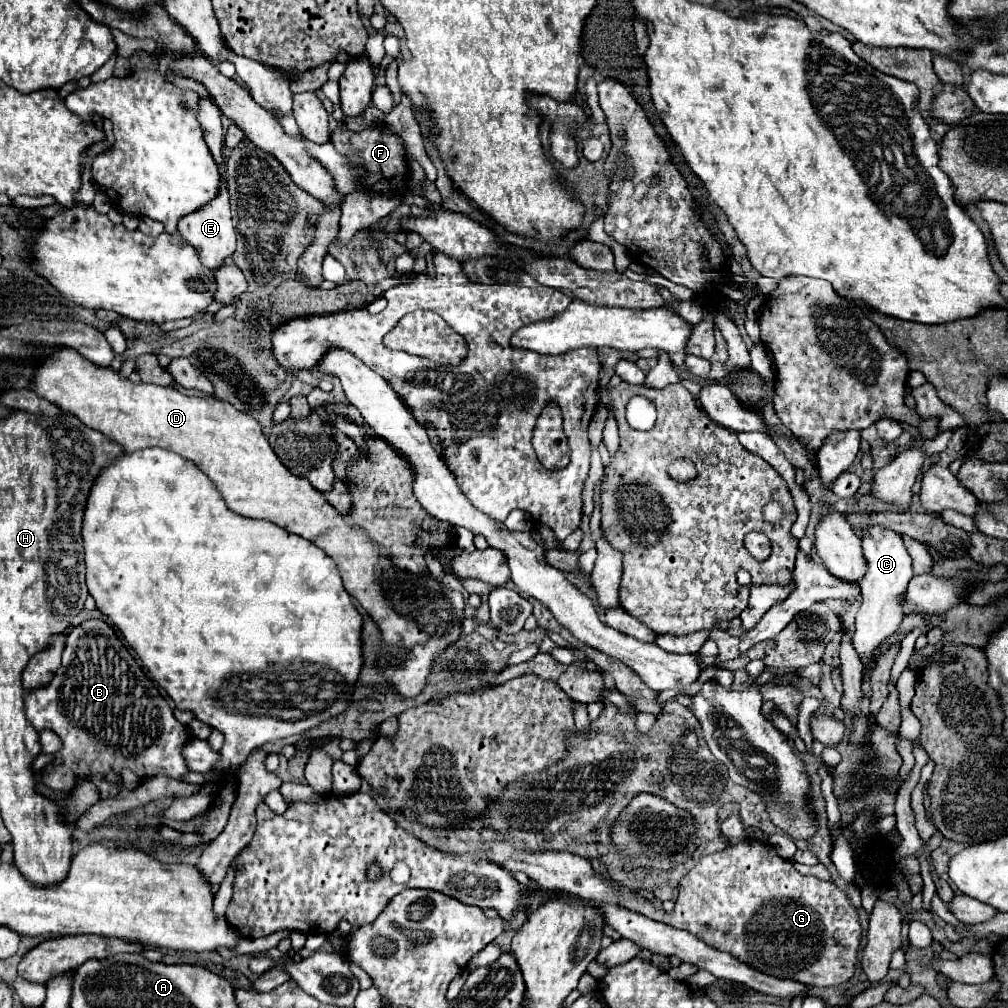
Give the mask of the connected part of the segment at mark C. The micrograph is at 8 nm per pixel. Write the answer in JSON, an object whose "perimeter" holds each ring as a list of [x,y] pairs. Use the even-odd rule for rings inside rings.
{"perimeter":[[[870,525],[862,527],[862,551],[866,559],[866,573],[860,579],[862,589],[862,607],[856,615],[856,631],[854,631],[854,649],[858,651],[864,665],[874,665],[874,651],[878,645],[882,645],[902,623],[902,607],[898,603],[898,597],[902,591],[906,591],[906,583],[912,579],[912,559],[906,551],[902,535],[896,531],[890,531],[888,527]]]}

